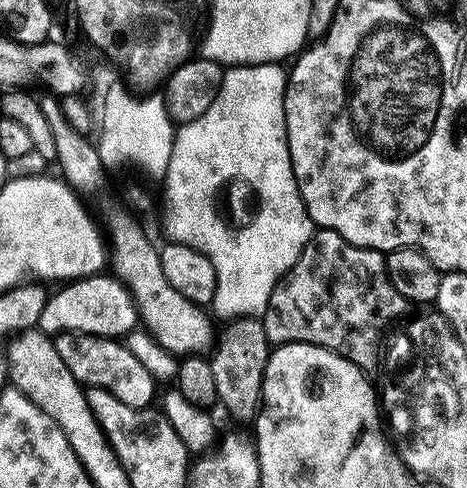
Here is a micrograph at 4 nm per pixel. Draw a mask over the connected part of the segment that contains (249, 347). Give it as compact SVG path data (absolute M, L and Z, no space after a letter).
M235 318L223 332L223 337L218 337L213 348L213 355L210 357L213 366L213 379L217 382L218 403L223 404L223 408L235 420L254 421L260 403L263 399L263 371L267 365L267 359L273 351L272 345L267 342L267 335L263 329L262 319L259 318Z

